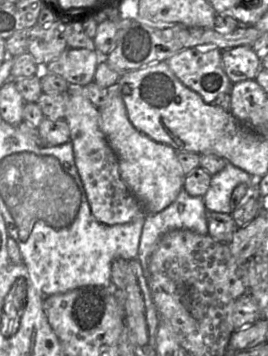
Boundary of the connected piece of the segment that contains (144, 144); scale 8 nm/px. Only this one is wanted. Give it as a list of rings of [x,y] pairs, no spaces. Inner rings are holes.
[[[118,82],[109,87],[109,94],[100,112],[100,129],[116,155],[120,176],[139,201],[146,214],[162,211],[184,189],[185,175],[170,146],[156,142],[138,131],[130,122]]]

